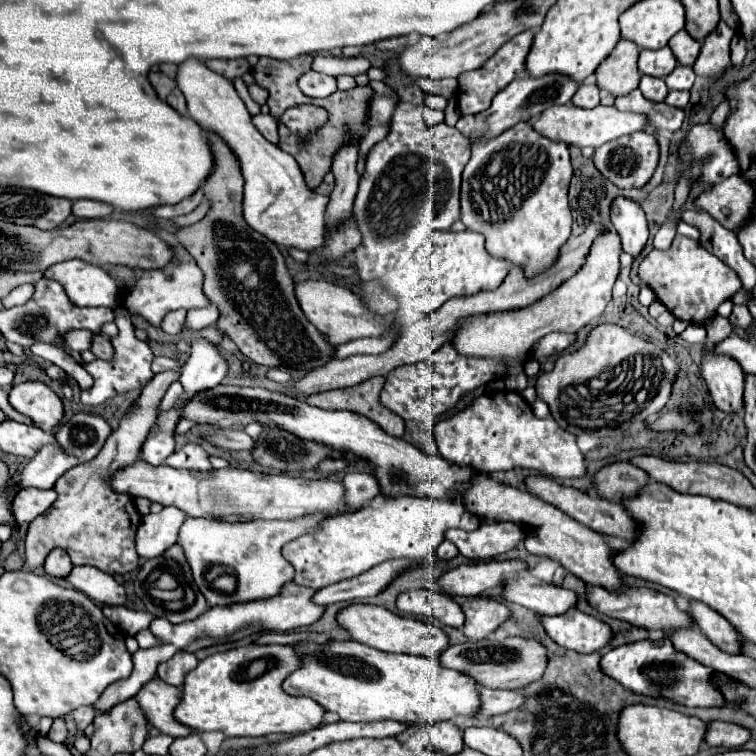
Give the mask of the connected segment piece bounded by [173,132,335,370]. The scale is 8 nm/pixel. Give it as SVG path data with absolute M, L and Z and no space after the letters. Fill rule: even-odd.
M215 132L207 134L215 154L215 170L203 186L209 200L209 212L193 226L173 234L175 242L185 244L187 252L203 270L203 292L221 312L219 330L229 336L239 350L255 364L275 368L315 370L325 366L335 352L325 336L305 318L293 292L293 278L285 266L279 248L259 232L251 230L243 220L243 174L233 150ZM251 274L251 276L249 276Z

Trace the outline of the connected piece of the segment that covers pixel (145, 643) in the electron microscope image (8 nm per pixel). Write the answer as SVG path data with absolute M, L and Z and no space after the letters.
M139 630L137 632L137 642L139 642L139 648L151 648L151 646L159 646L159 638L155 638L149 630Z

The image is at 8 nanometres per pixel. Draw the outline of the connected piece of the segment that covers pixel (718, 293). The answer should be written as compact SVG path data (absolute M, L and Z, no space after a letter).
M677 234L669 250L653 248L639 266L641 286L647 286L655 292L657 300L667 306L667 310L687 324L705 326L711 316L717 314L719 304L729 300L735 292L743 288L735 270L731 270L723 260L707 252L697 240Z

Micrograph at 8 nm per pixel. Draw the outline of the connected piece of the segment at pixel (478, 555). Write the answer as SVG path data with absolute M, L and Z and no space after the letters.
M491 522L483 524L475 532L451 530L447 540L451 540L459 552L471 560L489 560L513 550L519 542L529 536L529 530L513 522Z

